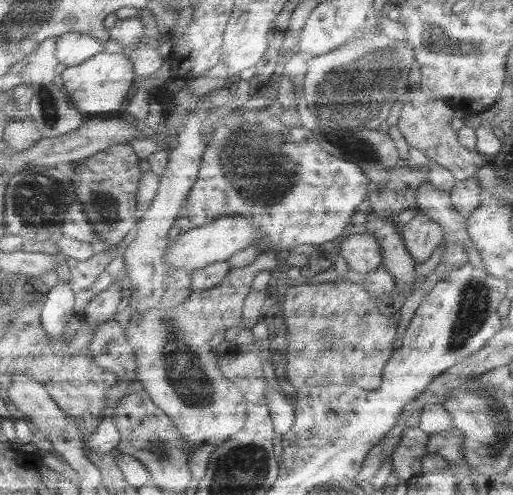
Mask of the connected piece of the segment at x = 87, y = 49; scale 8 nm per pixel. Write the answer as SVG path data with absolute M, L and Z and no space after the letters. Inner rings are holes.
M68 33L58 37L56 49L58 49L60 65L64 67L78 67L88 59L106 53L106 45L102 45L102 41L80 33Z

